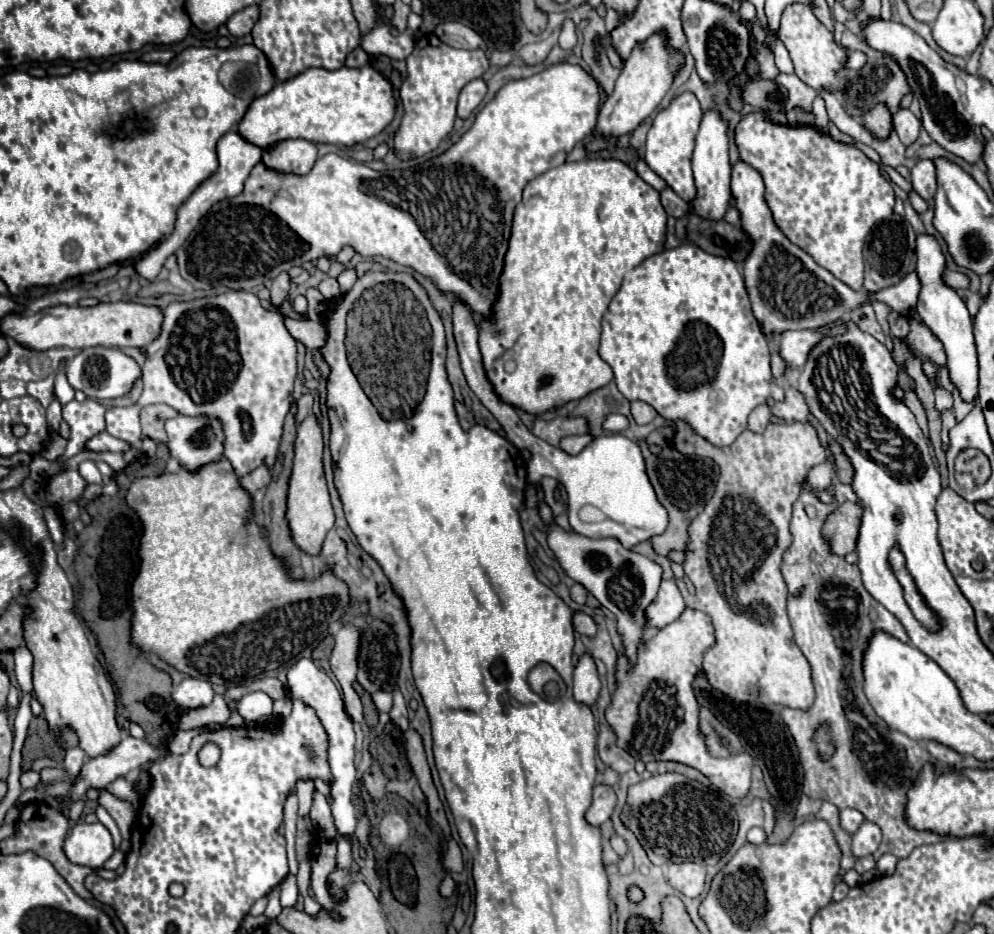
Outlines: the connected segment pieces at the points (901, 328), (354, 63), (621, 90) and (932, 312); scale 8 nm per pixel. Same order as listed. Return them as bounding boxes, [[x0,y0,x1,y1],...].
[[888,311,908,339],[346,45,370,67],[592,35,682,139],[916,233,978,401]]

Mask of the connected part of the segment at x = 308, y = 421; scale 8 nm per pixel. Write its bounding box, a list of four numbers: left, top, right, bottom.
[286,413,334,555]

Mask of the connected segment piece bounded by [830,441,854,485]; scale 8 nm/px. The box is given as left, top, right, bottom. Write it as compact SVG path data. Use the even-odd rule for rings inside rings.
M830 441L830 451L834 453L834 459L836 459L836 475L838 475L838 481L850 485L854 471L852 471L852 463L848 463L848 457L844 455L844 449L836 441Z

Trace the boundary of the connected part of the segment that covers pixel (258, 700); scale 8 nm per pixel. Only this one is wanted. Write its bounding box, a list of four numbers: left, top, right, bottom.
[228,693,272,721]

